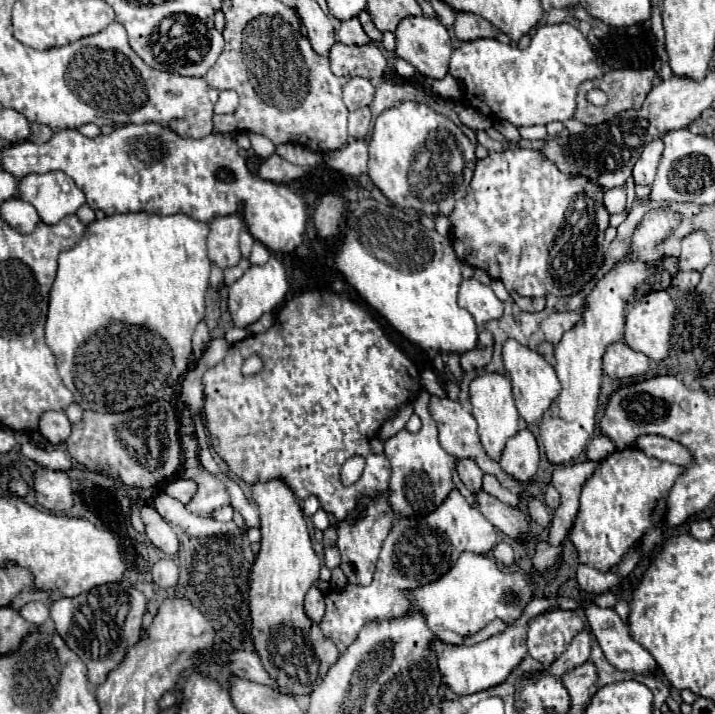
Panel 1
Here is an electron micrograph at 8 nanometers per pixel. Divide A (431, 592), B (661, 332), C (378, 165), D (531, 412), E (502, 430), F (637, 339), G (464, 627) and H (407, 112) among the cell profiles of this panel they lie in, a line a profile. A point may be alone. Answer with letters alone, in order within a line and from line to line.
A G
B F
C H
D
E

